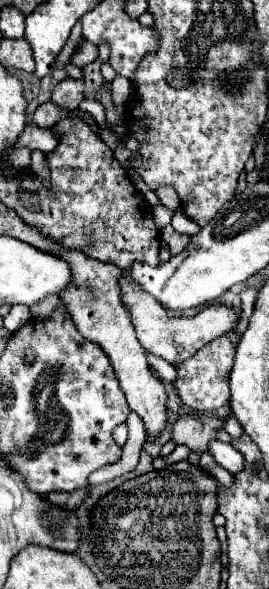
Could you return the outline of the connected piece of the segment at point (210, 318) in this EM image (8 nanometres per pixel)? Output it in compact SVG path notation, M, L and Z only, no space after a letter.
M121 279L121 295L123 295L123 303L129 307L129 311L133 315L137 339L141 341L143 349L173 365L183 363L209 341L221 337L223 333L229 333L239 319L233 313L233 309L227 305L205 307L201 313L197 313L193 317L173 317L161 307L161 303L157 303L157 299L149 299L147 295L141 295L137 291L129 291L129 287L125 287L125 279Z

